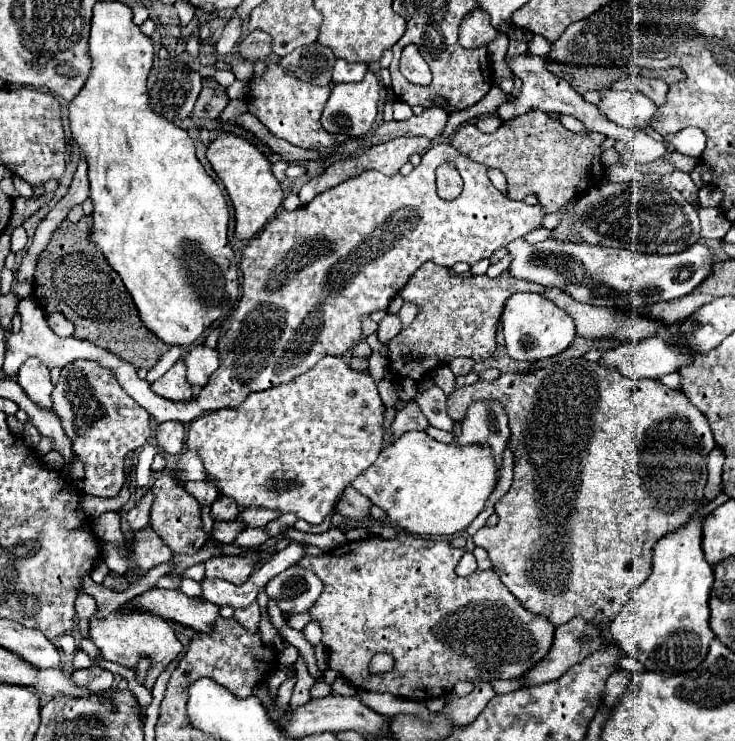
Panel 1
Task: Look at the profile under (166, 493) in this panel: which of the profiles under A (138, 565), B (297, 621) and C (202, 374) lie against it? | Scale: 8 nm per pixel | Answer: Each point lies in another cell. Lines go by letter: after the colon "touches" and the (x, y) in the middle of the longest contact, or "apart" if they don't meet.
A: touches (162, 538)
B: apart
C: apart

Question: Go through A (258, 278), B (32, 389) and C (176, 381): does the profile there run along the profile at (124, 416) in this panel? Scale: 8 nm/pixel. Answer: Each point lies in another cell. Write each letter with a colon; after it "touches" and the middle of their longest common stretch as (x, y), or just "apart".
A: touches (118, 382)
B: touches (50, 396)
C: apart

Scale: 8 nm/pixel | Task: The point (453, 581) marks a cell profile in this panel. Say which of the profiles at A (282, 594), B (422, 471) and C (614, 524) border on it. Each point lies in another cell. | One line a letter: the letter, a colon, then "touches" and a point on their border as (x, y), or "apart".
A: touches (318, 578)
B: touches (413, 532)
C: touches (520, 601)

